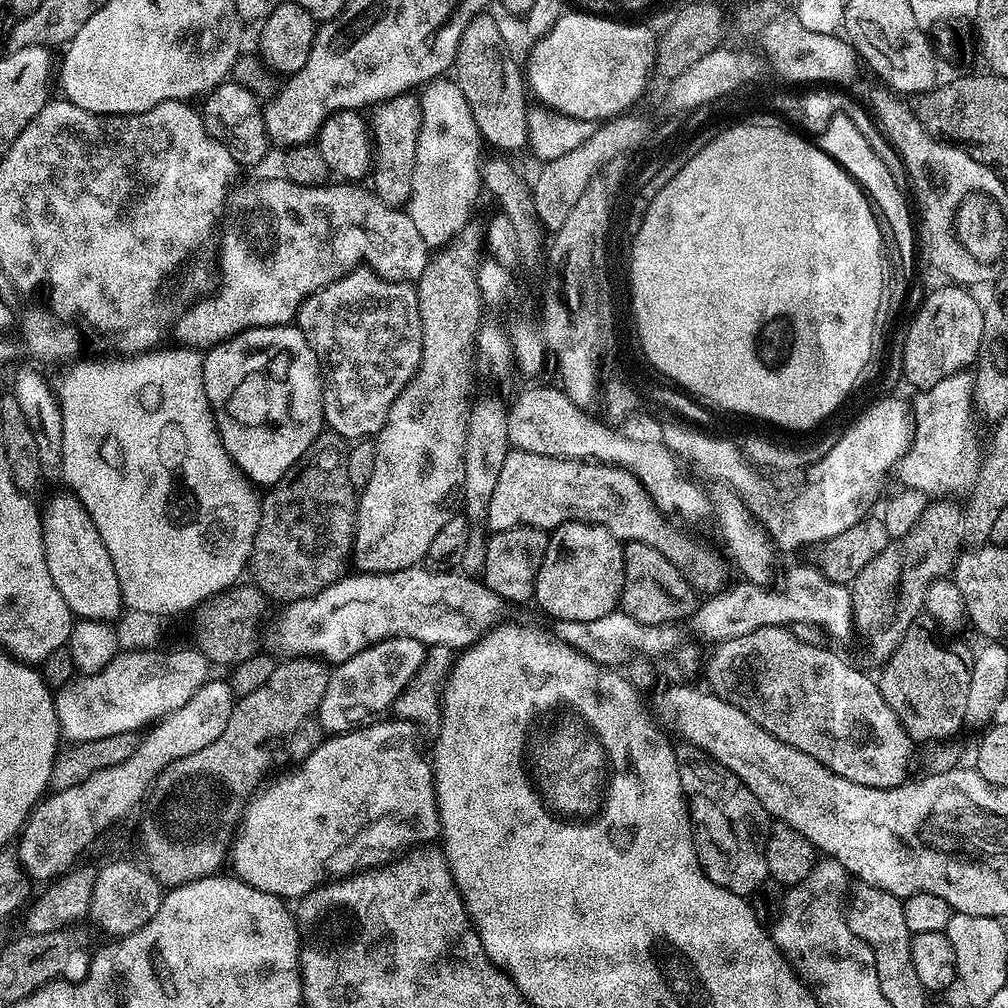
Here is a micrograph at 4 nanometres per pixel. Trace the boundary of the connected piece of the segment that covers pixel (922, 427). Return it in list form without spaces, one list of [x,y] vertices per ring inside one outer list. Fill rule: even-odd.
[[[967,371],[956,372],[950,378],[942,378],[938,386],[930,386],[919,393],[920,396],[914,403],[914,427],[912,430],[912,444],[908,452],[901,458],[898,465],[900,472],[900,484],[917,488],[928,493],[929,497],[936,498],[941,494],[952,492],[963,493],[976,479],[980,470],[982,459],[981,449],[972,448],[974,436],[972,434],[972,376]]]

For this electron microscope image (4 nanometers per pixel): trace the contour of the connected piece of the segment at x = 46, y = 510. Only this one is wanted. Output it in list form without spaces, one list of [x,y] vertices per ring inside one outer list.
[[[71,494],[52,496],[48,505],[43,505],[40,521],[46,570],[50,570],[50,578],[54,578],[54,586],[58,586],[58,594],[62,594],[73,617],[115,621],[123,605],[118,574],[114,562],[110,562],[110,550],[106,550],[106,542],[102,542],[102,534],[98,534],[98,526],[94,526],[84,503]]]

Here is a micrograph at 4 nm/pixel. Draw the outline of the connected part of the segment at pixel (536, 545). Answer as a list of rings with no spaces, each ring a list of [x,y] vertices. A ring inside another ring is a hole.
[[[520,524],[510,530],[493,532],[483,545],[484,573],[482,579],[487,588],[501,601],[512,604],[524,604],[533,599],[536,594],[536,579],[542,566],[542,558],[546,558],[546,546],[549,533],[545,529],[530,524]]]

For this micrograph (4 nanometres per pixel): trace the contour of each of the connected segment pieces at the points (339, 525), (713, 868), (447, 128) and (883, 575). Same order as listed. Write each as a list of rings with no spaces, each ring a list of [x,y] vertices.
[[[331,430],[321,432],[312,444],[311,450],[282,478],[277,484],[263,493],[260,506],[260,529],[252,539],[252,553],[248,556],[247,571],[252,571],[251,583],[255,584],[265,597],[272,596],[279,602],[305,600],[338,582],[350,568],[350,557],[354,552],[356,538],[356,510],[358,507],[358,492],[353,488],[347,474],[345,453],[339,452],[341,437]]]
[[[689,742],[675,745],[678,758],[678,774],[682,778],[682,788],[688,797],[688,811],[694,825],[696,837],[696,853],[704,873],[718,886],[730,890],[734,894],[745,898],[762,886],[764,880],[769,879],[768,870],[768,841],[770,839],[770,817],[768,811],[750,794],[750,790],[733,772],[726,770],[712,756],[708,756],[703,749]]]
[[[455,79],[429,80],[423,85],[418,101],[420,128],[417,130],[412,192],[406,211],[418,234],[422,234],[422,242],[426,242],[430,250],[439,250],[473,219],[472,207],[480,192],[482,196],[482,137],[474,122],[474,114],[470,114],[470,106]]]
[[[936,498],[926,506],[926,510],[905,536],[897,536],[854,577],[850,585],[852,593],[852,623],[854,632],[864,639],[868,652],[877,662],[889,660],[902,642],[906,630],[917,623],[924,612],[926,590],[936,580],[947,577],[955,569],[962,551],[962,508],[959,503],[948,500],[952,498]]]

